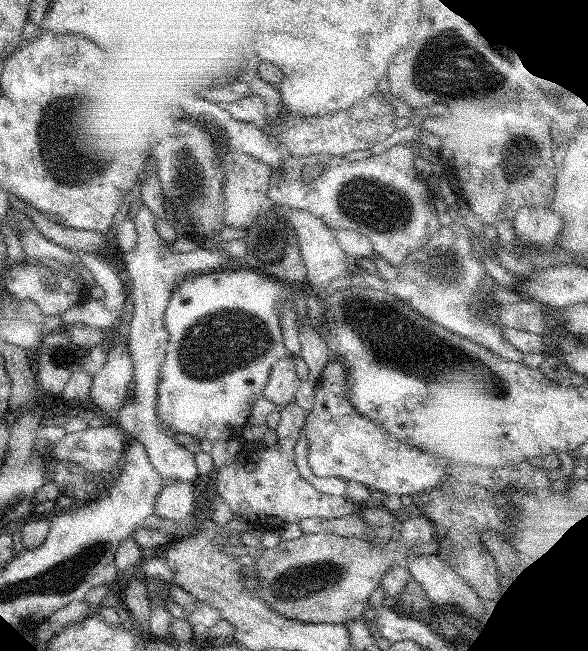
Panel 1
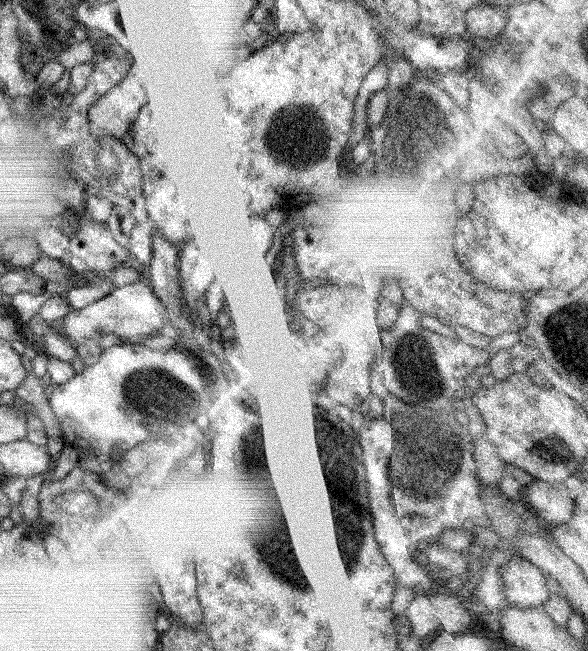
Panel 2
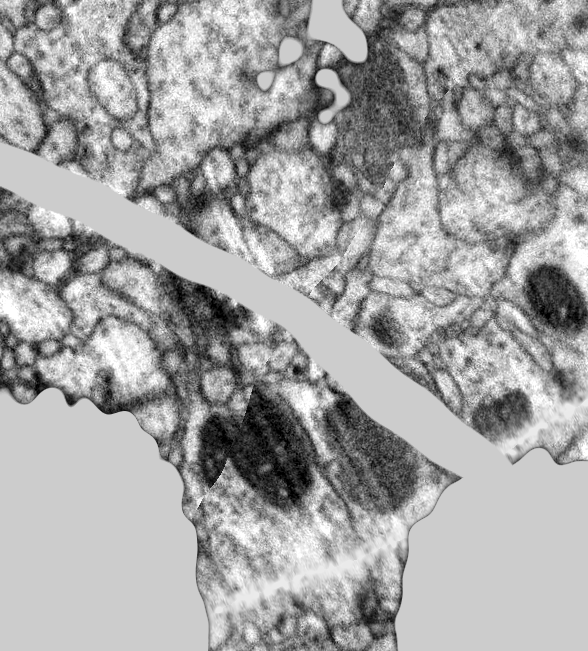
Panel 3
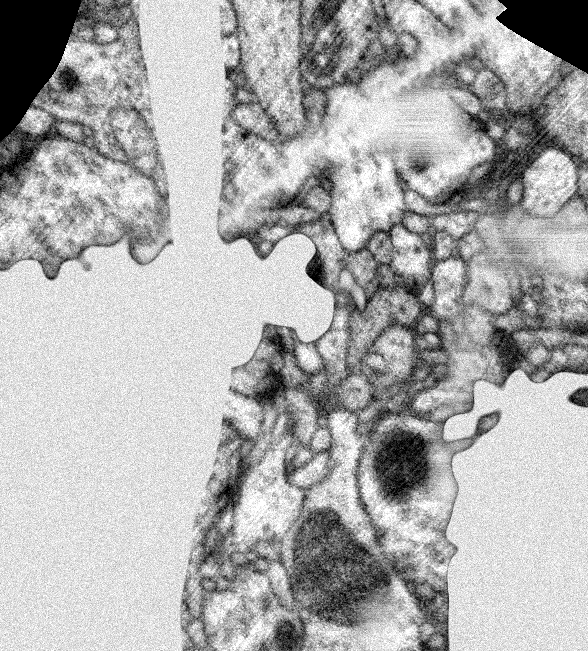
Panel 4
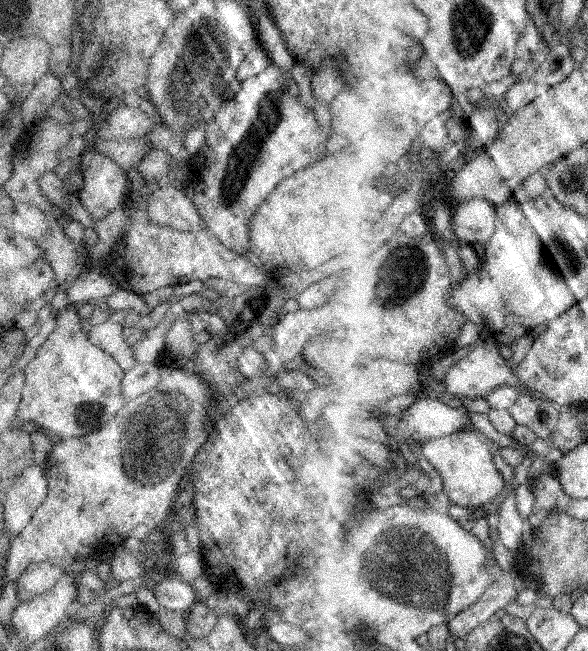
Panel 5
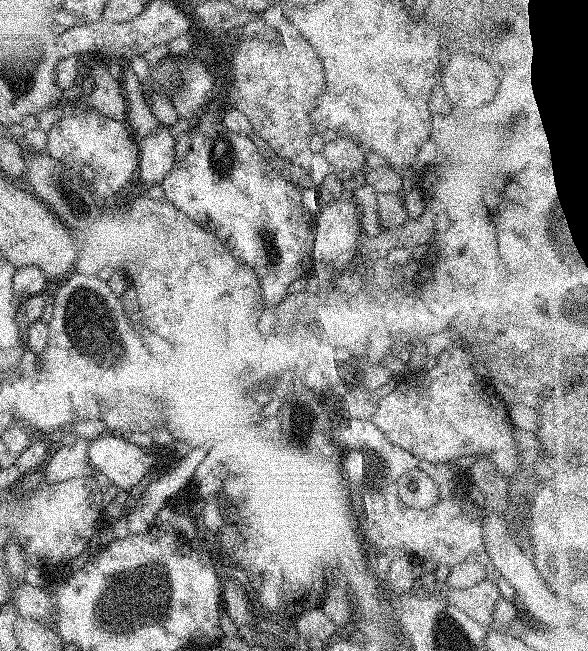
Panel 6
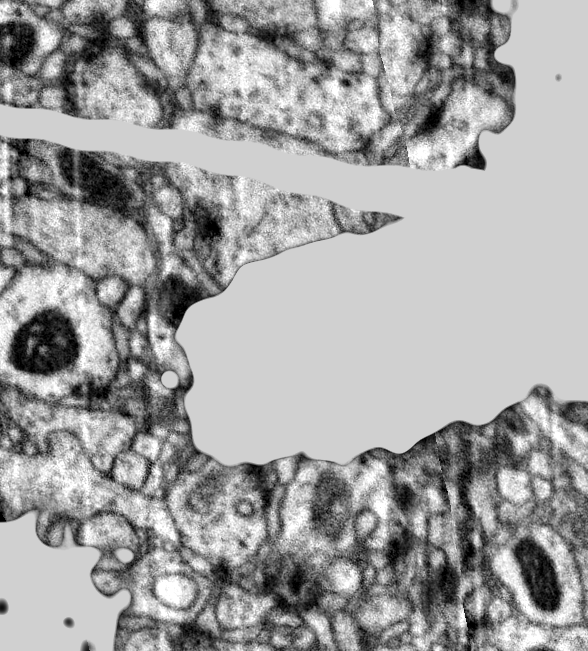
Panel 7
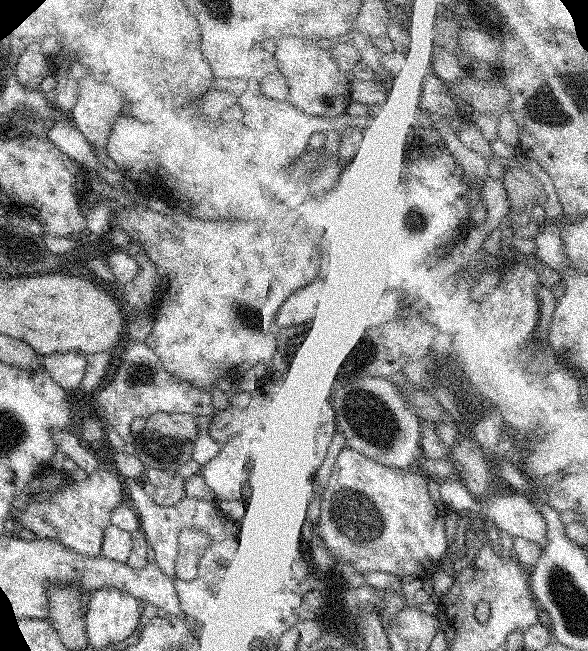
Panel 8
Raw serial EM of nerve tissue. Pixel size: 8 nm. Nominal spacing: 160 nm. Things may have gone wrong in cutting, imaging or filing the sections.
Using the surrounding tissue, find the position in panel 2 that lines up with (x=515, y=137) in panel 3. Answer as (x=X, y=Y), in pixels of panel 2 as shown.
(x=537, y=178)

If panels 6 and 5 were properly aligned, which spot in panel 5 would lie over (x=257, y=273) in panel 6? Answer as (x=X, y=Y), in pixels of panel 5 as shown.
(x=248, y=207)

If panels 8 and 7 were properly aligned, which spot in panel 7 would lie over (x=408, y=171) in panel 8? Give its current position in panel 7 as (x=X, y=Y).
(x=440, y=115)

